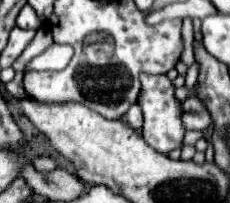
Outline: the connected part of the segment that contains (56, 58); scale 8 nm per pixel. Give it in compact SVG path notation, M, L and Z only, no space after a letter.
M52 44L44 54L36 56L34 60L30 60L28 70L62 70L64 66L68 66L72 56L74 56L74 48L72 46Z

